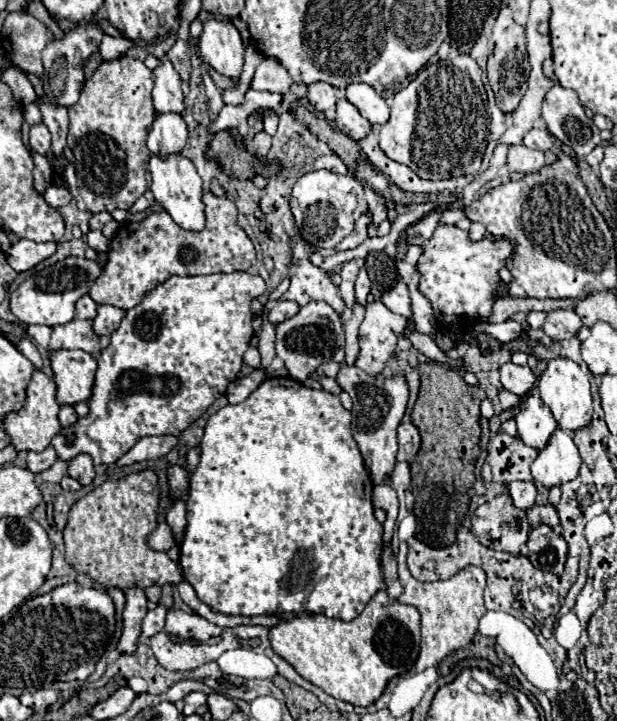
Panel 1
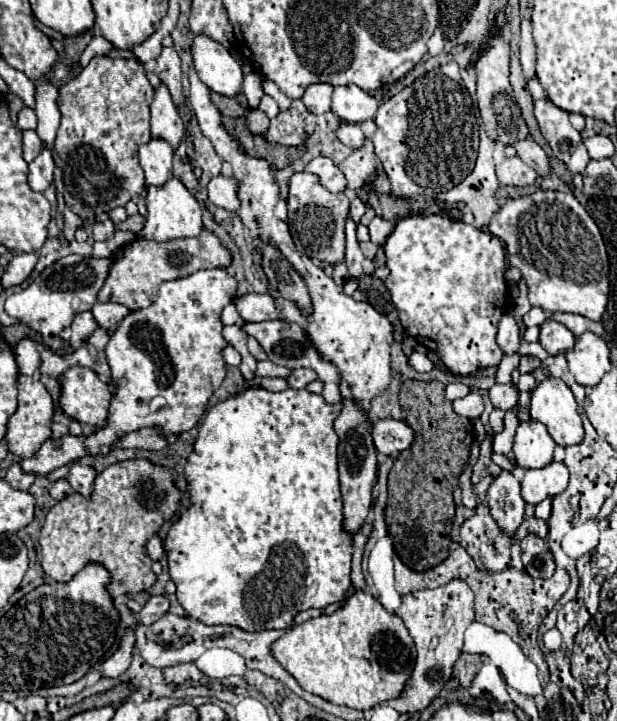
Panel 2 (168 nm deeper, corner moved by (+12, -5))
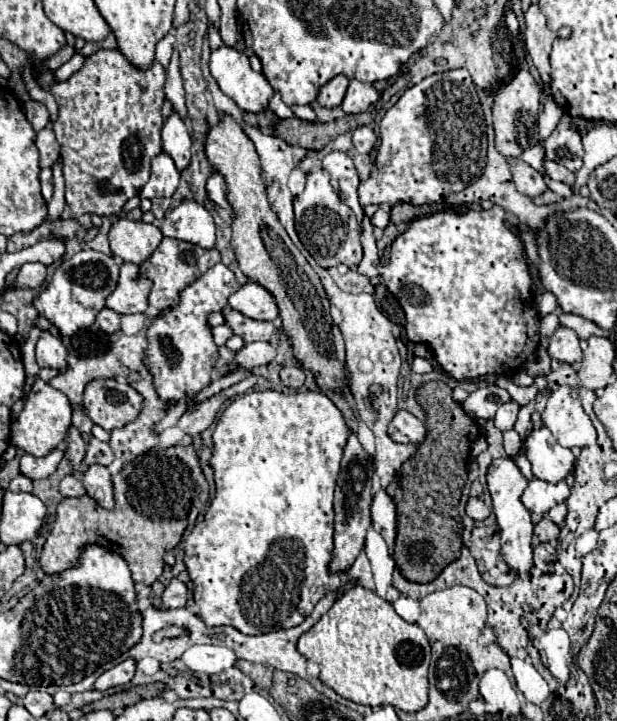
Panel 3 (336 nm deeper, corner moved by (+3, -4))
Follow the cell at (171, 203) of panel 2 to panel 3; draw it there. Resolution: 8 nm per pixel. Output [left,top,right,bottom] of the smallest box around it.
[159,199,215,249]

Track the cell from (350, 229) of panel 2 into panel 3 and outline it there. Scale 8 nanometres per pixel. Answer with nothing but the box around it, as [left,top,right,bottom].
[323,151,363,221]

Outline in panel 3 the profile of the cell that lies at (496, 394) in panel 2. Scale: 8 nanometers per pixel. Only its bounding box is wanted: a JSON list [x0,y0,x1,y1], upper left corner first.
[493,401,519,433]

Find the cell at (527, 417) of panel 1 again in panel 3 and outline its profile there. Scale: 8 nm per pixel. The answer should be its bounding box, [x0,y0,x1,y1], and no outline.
[525,427,575,483]

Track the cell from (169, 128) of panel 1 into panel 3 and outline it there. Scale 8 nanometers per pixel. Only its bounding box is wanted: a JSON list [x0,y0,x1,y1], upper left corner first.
[141,153,179,199]

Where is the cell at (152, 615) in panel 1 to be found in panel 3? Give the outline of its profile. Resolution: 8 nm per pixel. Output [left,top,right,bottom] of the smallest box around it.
[161,577,187,609]

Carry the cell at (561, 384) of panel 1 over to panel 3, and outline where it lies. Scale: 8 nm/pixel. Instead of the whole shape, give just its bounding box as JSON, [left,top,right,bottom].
[541,385,597,447]

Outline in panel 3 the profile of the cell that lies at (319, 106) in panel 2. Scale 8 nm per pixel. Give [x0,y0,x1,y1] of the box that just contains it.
[317,75,349,107]

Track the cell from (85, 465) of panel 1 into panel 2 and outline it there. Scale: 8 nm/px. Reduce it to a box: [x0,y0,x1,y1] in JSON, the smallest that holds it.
[66,462,96,496]

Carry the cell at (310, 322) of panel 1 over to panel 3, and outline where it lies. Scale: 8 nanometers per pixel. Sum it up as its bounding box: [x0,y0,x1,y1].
[221,307,277,343]

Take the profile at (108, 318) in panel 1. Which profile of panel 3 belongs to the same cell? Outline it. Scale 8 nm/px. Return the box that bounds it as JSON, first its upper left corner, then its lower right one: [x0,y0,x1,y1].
[107,263,153,315]

